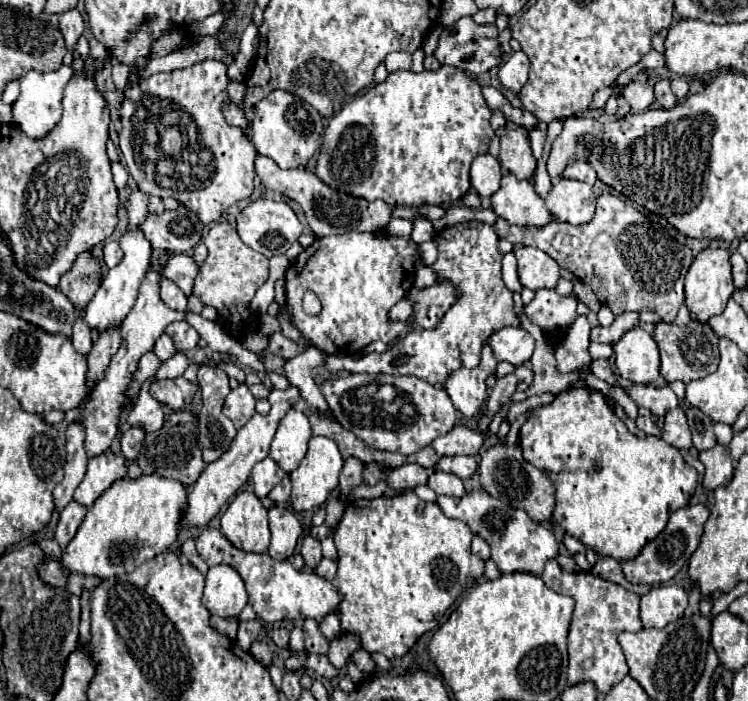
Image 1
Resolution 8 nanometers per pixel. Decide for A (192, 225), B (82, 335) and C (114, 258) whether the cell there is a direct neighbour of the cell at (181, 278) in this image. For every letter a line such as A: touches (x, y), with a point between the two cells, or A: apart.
A: touches (182, 252)
B: apart
C: apart

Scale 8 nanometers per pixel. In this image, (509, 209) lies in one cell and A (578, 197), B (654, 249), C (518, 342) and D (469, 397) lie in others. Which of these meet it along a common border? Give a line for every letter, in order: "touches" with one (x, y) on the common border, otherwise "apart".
A: touches (548, 210)
B: touches (525, 225)
C: apart
D: apart

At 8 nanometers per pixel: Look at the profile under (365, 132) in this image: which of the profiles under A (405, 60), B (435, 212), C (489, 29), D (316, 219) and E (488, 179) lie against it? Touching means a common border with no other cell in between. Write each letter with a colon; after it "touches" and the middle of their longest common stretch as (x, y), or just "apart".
A: touches (400, 70)
B: touches (431, 204)
C: touches (460, 69)
D: touches (350, 194)
E: touches (471, 165)

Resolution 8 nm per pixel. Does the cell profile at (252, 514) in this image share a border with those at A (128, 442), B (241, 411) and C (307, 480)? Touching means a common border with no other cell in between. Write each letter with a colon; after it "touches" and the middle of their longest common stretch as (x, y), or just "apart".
A: apart
B: apart
C: apart

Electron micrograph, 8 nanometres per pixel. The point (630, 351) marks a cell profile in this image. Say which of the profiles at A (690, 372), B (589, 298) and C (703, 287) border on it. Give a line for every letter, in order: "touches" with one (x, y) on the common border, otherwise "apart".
A: touches (658, 354)
B: apart
C: apart

